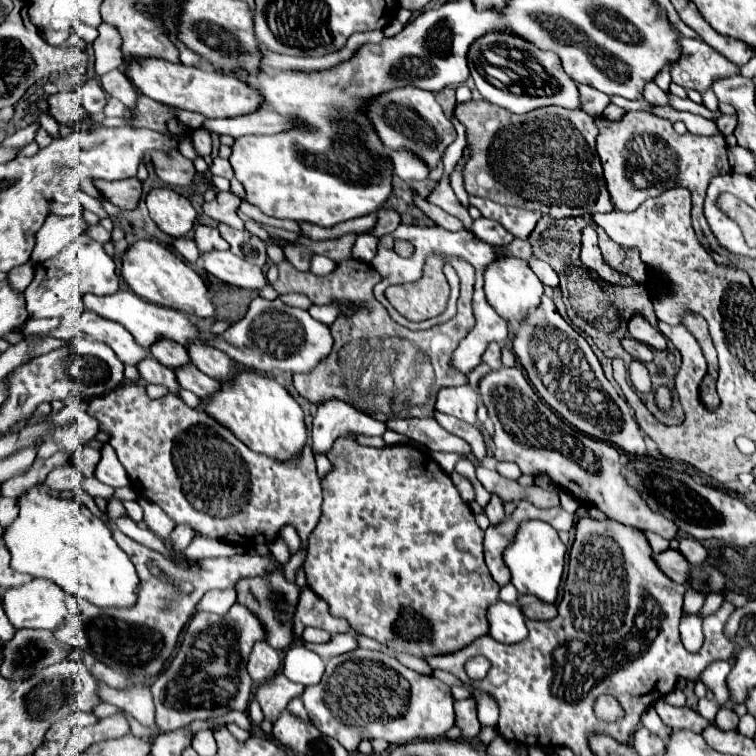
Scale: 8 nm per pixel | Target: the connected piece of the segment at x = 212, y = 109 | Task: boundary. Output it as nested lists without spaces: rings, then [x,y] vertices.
[[[145,58],[145,60],[129,60],[129,64],[125,64],[121,70],[125,72],[125,78],[151,100],[177,106],[183,110],[193,110],[203,114],[205,118],[241,116],[259,110],[261,104],[261,96],[253,88],[249,88],[247,84],[243,84],[233,76],[219,74],[211,68],[193,68],[185,64],[173,64],[167,60]]]

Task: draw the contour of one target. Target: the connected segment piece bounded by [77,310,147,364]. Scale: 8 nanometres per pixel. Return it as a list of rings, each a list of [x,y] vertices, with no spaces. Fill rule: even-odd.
[[[83,310],[83,314],[77,320],[77,326],[81,332],[89,334],[91,338],[111,346],[115,350],[117,358],[125,364],[137,364],[139,360],[143,360],[147,356],[147,352],[135,344],[133,336],[117,322],[105,320],[89,310]]]

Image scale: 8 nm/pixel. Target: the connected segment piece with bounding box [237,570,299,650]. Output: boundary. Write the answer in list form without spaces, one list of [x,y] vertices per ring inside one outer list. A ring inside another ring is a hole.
[[[271,572],[269,576],[257,576],[257,578],[245,578],[239,580],[237,584],[237,592],[239,598],[237,602],[245,604],[247,608],[253,608],[255,614],[259,614],[259,618],[263,620],[263,624],[269,624],[269,632],[267,632],[267,642],[277,648],[283,650],[287,646],[291,646],[293,642],[293,612],[295,612],[295,604],[299,598],[299,586],[297,584],[289,584],[283,576],[283,572]]]

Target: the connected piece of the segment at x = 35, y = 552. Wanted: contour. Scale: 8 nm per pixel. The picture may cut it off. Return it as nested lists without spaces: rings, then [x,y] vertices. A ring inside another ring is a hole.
[[[45,482],[35,484],[27,488],[19,498],[17,498],[19,514],[17,518],[5,528],[3,540],[7,550],[11,552],[11,568],[17,572],[25,572],[37,578],[47,578],[53,580],[57,586],[61,586],[65,592],[79,596],[95,606],[101,608],[111,608],[111,606],[133,606],[137,596],[137,572],[135,566],[131,564],[129,556],[117,546],[117,542],[111,536],[109,526],[91,514],[83,504],[79,504],[73,498],[57,498],[53,490],[45,488]]]

